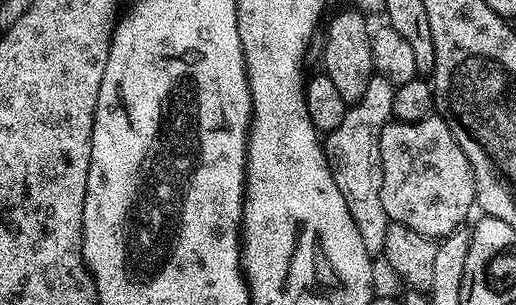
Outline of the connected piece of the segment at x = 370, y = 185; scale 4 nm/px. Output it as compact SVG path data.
M373 75L370 86L366 86L366 94L362 94L358 103L349 107L338 130L327 133L322 140L330 174L334 182L338 182L338 190L342 190L342 198L346 198L346 210L350 210L354 226L358 226L358 234L366 246L366 254L373 258L384 255L386 230L390 223L386 210L382 210L380 135L393 119L393 91L394 85L385 76Z

